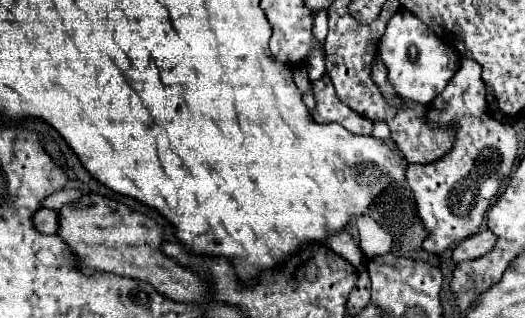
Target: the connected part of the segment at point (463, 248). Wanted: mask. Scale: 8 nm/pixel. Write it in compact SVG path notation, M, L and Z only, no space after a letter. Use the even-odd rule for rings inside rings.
M480 230L478 234L462 240L462 242L452 250L452 260L458 264L458 262L464 262L464 260L480 258L480 256L488 254L494 244L496 244L496 236L494 236L490 230Z

